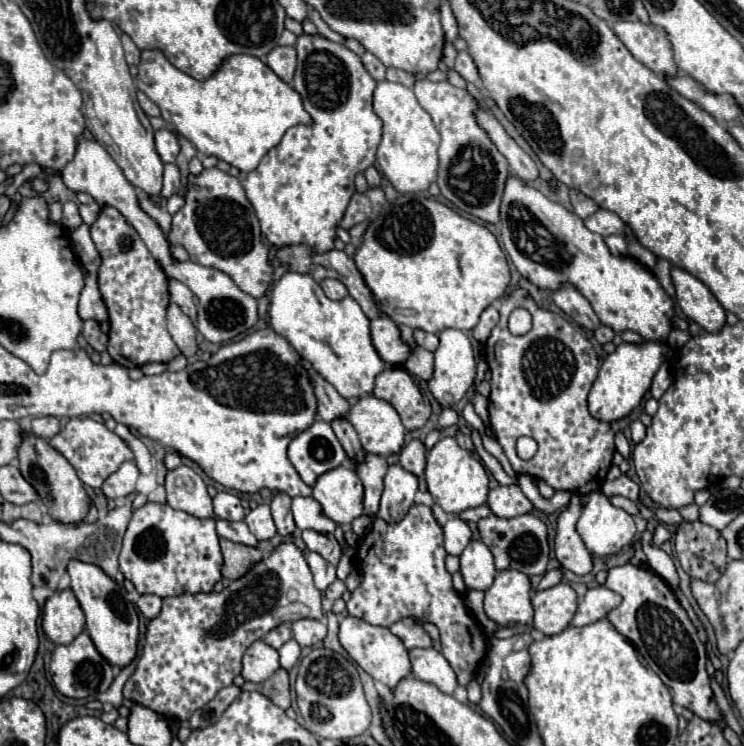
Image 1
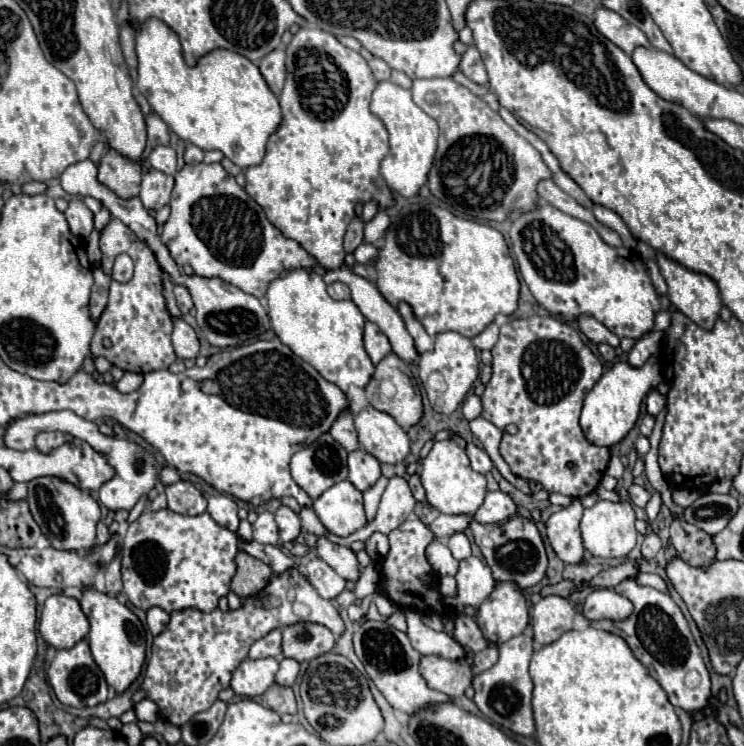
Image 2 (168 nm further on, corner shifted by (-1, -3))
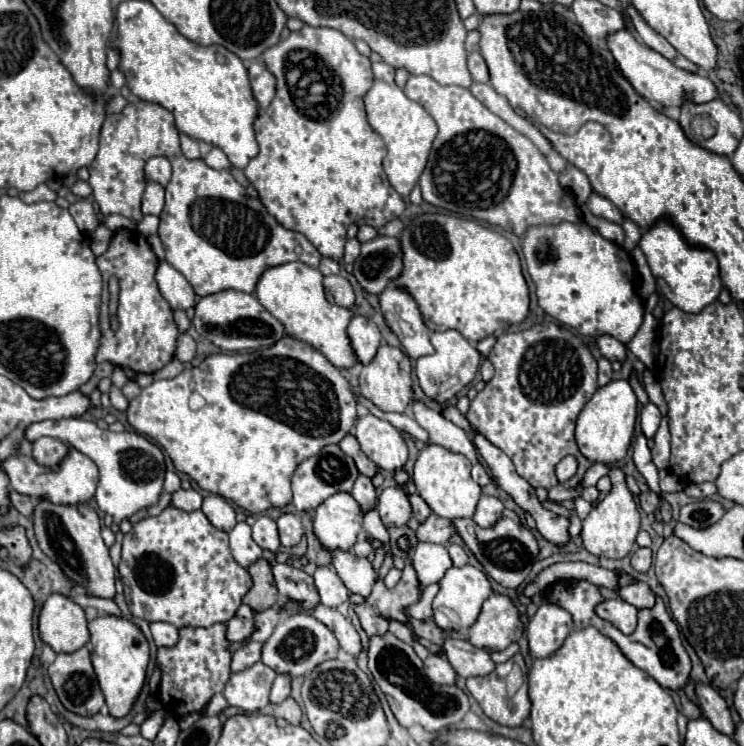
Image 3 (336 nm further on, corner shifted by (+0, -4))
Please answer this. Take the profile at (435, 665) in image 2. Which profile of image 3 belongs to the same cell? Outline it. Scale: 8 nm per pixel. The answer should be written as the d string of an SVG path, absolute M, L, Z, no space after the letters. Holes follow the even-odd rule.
M428 655L428 659L424 661L424 671L430 677L430 681L436 685L452 685L456 679L456 671L452 669L446 657Z

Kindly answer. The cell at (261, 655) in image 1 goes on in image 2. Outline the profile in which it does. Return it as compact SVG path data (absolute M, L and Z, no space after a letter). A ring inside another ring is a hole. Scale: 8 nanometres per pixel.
M257 658L257 660L243 660L233 674L231 688L237 696L255 698L261 696L273 682L279 664L275 658Z

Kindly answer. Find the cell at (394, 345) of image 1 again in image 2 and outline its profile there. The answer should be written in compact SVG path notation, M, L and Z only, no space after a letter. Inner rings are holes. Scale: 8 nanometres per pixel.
M367 322L363 338L365 338L365 350L367 350L369 358L373 360L373 364L379 364L391 352L391 344L389 344L387 336L377 328L377 324Z

